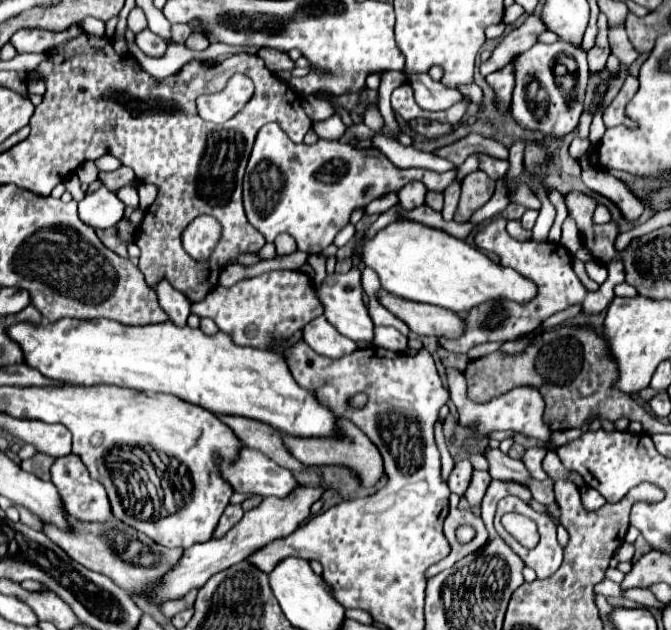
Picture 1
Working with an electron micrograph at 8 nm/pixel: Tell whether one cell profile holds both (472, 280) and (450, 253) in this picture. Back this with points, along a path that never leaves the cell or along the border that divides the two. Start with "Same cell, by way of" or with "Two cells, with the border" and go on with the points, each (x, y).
Same cell, by way of (462, 268)

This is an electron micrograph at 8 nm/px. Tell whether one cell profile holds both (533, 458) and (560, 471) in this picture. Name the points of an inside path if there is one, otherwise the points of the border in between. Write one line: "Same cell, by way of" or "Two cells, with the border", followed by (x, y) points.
Two cells, with the border (547, 448), (547, 454), (545, 455), (543, 461), (543, 469), (548, 473), (549, 479)

